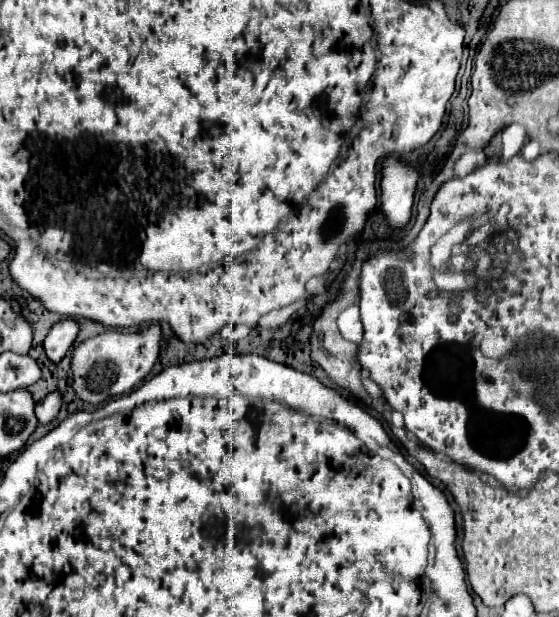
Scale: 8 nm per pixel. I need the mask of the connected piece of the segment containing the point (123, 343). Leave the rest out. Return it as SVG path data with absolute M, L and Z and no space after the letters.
M152 326L150 332L124 334L108 330L94 338L84 340L72 352L72 388L76 396L88 404L104 404L110 398L126 394L152 370L158 358L160 326Z

